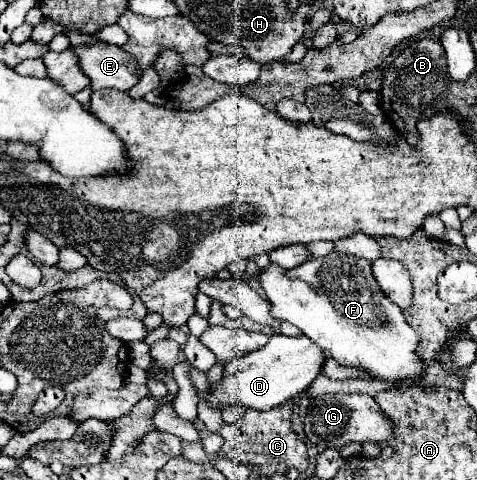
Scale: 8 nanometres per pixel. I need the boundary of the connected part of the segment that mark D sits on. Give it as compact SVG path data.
M273 334L263 348L243 354L241 358L235 358L231 362L225 362L223 364L225 376L219 382L213 384L209 382L205 402L211 408L227 408L231 404L243 404L245 408L271 410L307 390L309 384L315 380L315 376L321 372L323 362L325 362L323 350L319 350L319 346L315 346L315 342L311 342L307 336L289 338L283 334Z

